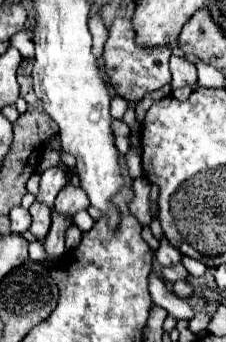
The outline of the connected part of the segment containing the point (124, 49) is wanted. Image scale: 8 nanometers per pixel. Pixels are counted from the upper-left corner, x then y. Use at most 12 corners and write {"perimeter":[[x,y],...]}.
{"perimeter":[[118,17],[104,45],[116,95],[140,101],[170,83],[170,49],[140,47]]}

